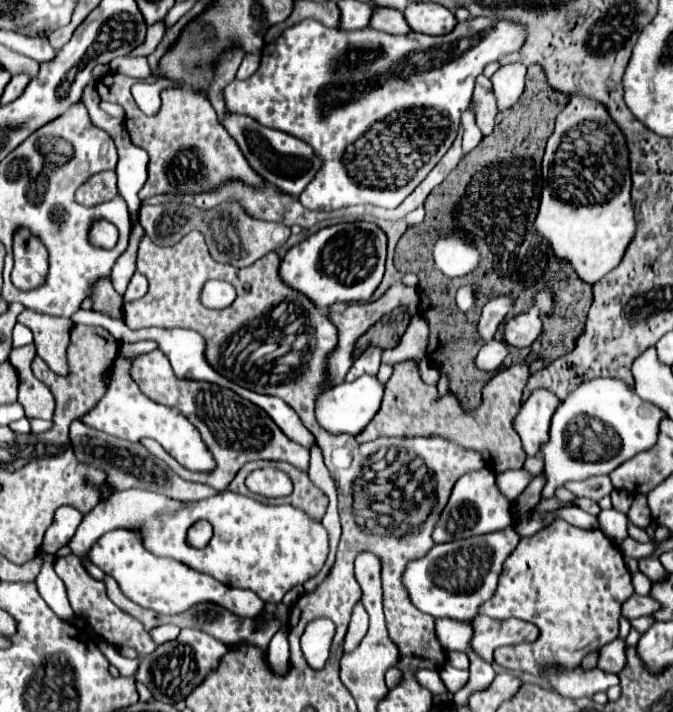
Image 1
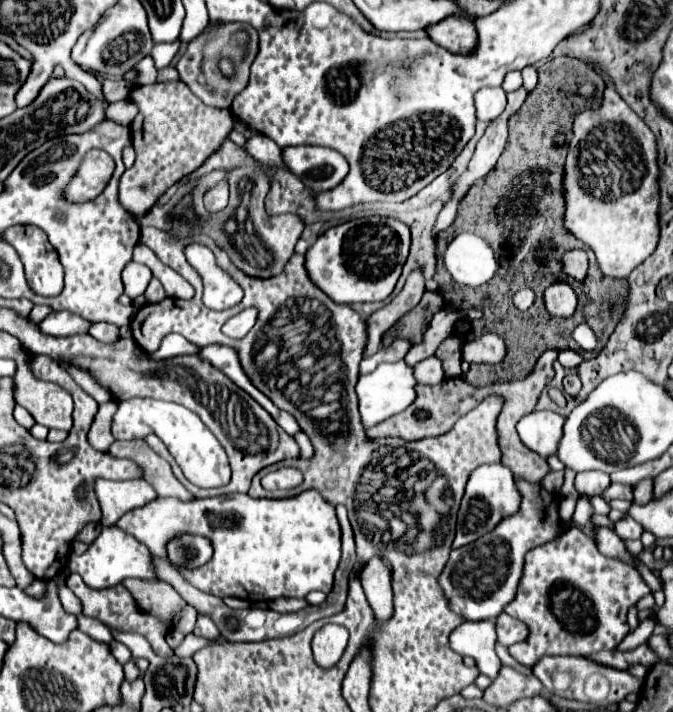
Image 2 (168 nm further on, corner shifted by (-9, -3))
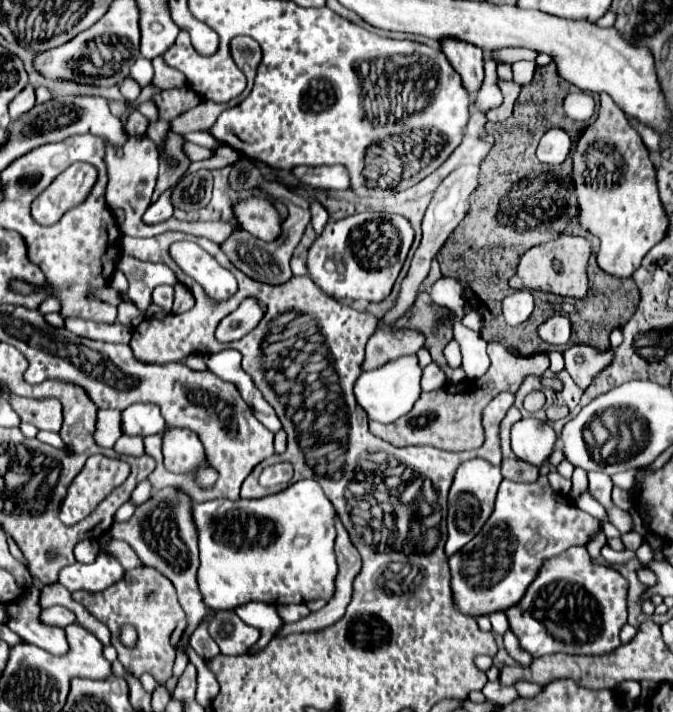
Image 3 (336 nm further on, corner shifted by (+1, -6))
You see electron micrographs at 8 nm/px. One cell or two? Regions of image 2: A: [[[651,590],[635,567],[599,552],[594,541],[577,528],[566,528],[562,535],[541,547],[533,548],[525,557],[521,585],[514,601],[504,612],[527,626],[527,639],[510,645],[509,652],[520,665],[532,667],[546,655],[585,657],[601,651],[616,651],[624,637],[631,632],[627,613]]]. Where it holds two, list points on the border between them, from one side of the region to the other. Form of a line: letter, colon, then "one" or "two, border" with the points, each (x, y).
A: one

